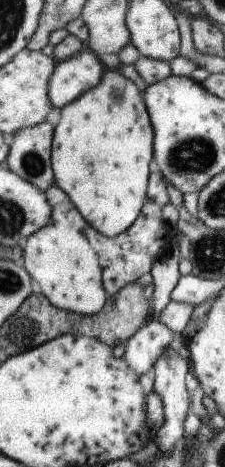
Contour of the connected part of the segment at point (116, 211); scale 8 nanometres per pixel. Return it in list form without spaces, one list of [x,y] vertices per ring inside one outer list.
[[[116,68],[108,69],[104,75],[104,79],[102,79],[102,83],[100,83],[100,87],[90,89],[82,97],[66,105],[61,110],[60,120],[55,131],[55,146],[52,153],[52,166],[54,167],[56,186],[61,188],[72,199],[76,208],[80,209],[80,213],[86,217],[88,223],[101,235],[116,237],[124,234],[124,231],[128,231],[138,221],[140,215],[143,214],[144,205],[148,201],[148,191],[151,186],[150,163],[155,158],[155,127],[148,112],[144,93],[140,91],[132,79],[124,77],[120,70]]]

